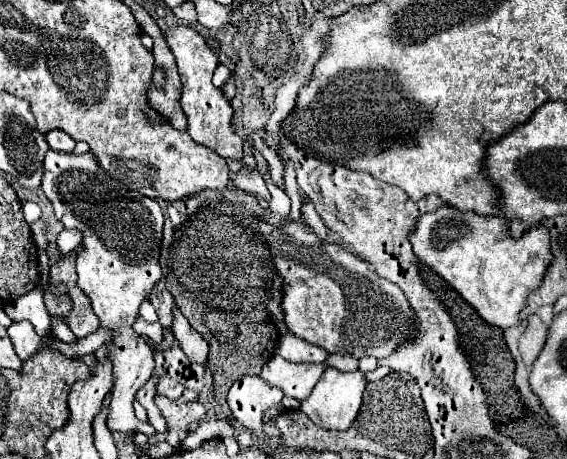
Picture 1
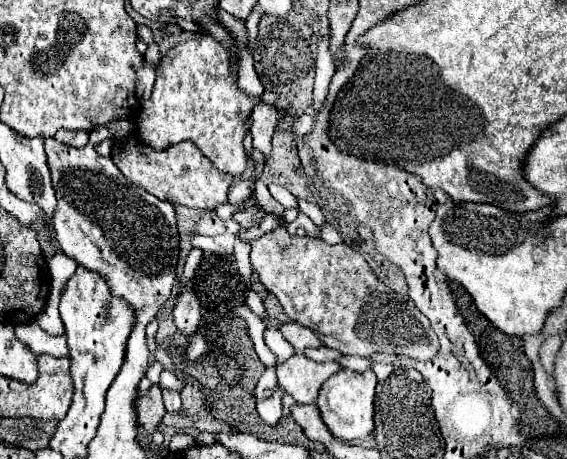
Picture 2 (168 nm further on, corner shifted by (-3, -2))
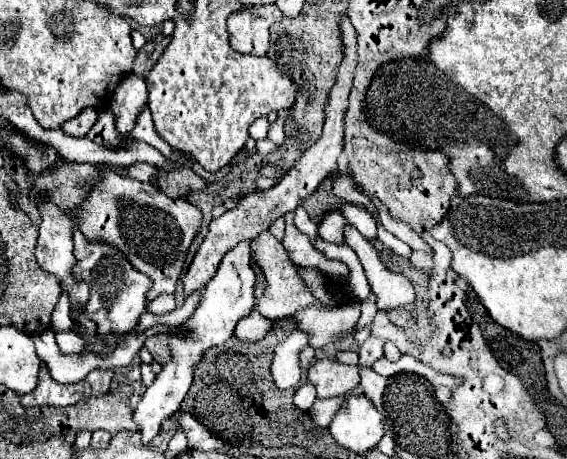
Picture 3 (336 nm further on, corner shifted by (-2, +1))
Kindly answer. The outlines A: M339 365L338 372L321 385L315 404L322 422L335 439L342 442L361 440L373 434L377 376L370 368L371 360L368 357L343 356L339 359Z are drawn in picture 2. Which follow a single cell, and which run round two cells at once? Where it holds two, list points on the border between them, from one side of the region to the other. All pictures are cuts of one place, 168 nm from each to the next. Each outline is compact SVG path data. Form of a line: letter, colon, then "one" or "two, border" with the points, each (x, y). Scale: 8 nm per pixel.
A: two, border (341, 368), (350, 368), (356, 371), (363, 371), (369, 368)

